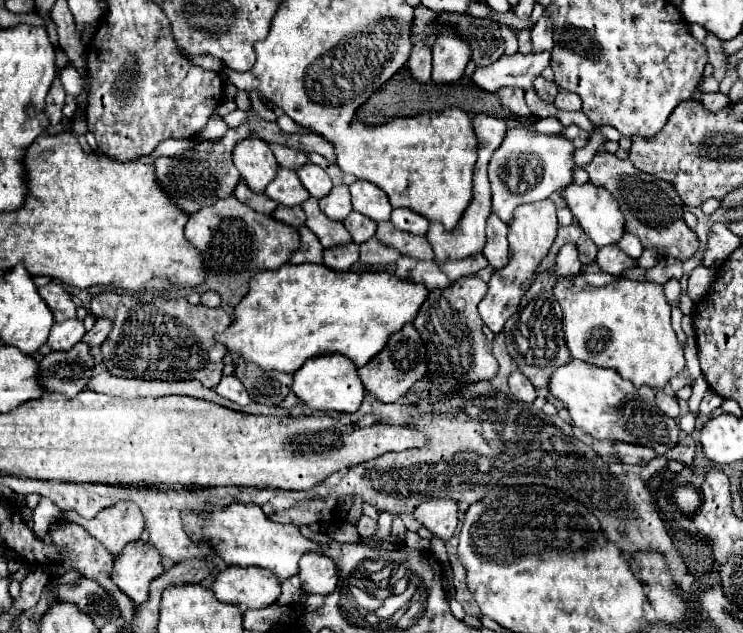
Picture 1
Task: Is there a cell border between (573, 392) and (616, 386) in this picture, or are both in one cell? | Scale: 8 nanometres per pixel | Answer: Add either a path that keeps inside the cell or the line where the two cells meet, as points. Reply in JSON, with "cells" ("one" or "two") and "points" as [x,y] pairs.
{"cells":"one","points":[[594,388]]}

